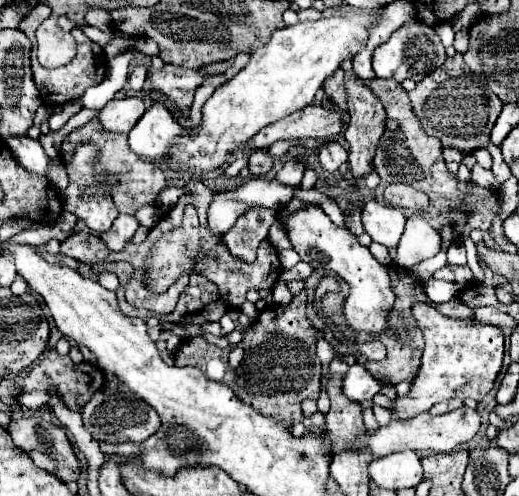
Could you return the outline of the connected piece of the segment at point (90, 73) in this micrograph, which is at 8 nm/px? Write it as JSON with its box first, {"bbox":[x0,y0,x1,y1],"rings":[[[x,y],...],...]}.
{"bbox":[32,27,106,107],"rings":[[[78,27],[72,29],[72,35],[78,41],[78,55],[68,65],[64,65],[64,67],[58,67],[58,69],[42,69],[42,65],[36,59],[36,53],[32,53],[34,81],[36,81],[36,87],[38,87],[40,97],[42,97],[42,101],[44,101],[46,107],[64,105],[68,101],[74,101],[74,99],[82,97],[88,87],[102,83],[104,77],[106,77],[106,57],[102,53],[102,47],[96,45],[94,41],[90,41]]]}

